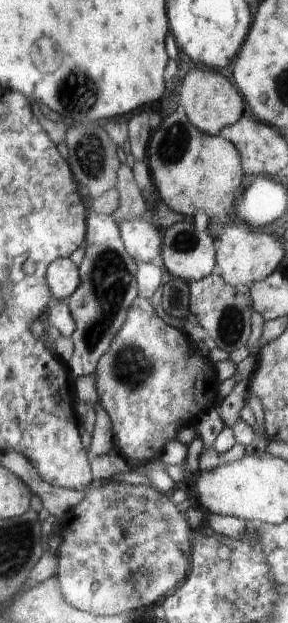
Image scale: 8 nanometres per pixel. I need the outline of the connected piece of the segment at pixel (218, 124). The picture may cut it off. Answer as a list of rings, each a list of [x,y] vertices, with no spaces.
[[[200,66],[192,67],[181,81],[179,100],[190,124],[210,136],[218,136],[225,126],[237,123],[245,109],[243,98],[226,77],[210,69],[201,69]]]

